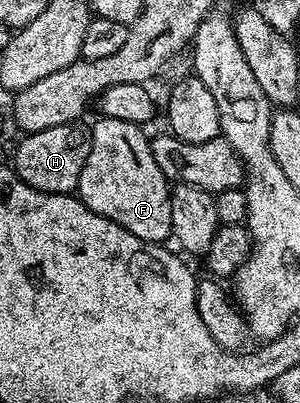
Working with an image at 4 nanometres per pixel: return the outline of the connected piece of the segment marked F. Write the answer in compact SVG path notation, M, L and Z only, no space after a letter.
M104 117L98 118L97 124L91 127L91 153L87 153L87 165L83 165L83 173L79 173L79 185L76 194L82 203L87 205L96 215L107 217L115 225L127 229L135 237L139 237L145 243L158 245L166 242L173 234L171 225L171 190L170 180L155 165L153 145L150 136L144 135L142 128L136 123L127 121L115 121Z

